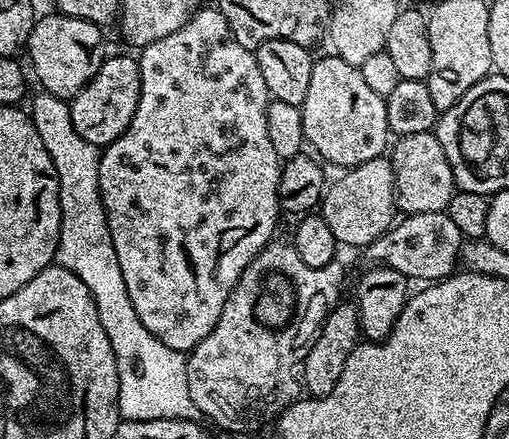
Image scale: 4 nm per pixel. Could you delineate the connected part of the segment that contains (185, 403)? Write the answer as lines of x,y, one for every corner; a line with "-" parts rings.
43,90
36,92
33,99
31,118
39,137
43,140
43,149
51,153
51,161
55,165
55,173
59,181
59,205
61,206
61,232
57,242
57,261
66,267
87,285
91,297
95,301
95,309
99,309
99,321
103,321
103,330
111,341
111,349
117,358
119,373
119,401
117,410
122,420
138,419
191,419
196,420
199,412
195,401
191,401
191,389
187,389
186,356
182,352
171,349
159,341
139,321
135,313
135,305
131,305
131,297
127,293
127,285
123,285
123,269
119,269
119,257
115,257
115,245
111,241
111,233
105,216
105,206
101,200
99,189
99,161
101,151
91,141
83,141
79,133
75,133
75,125
71,125
69,103

